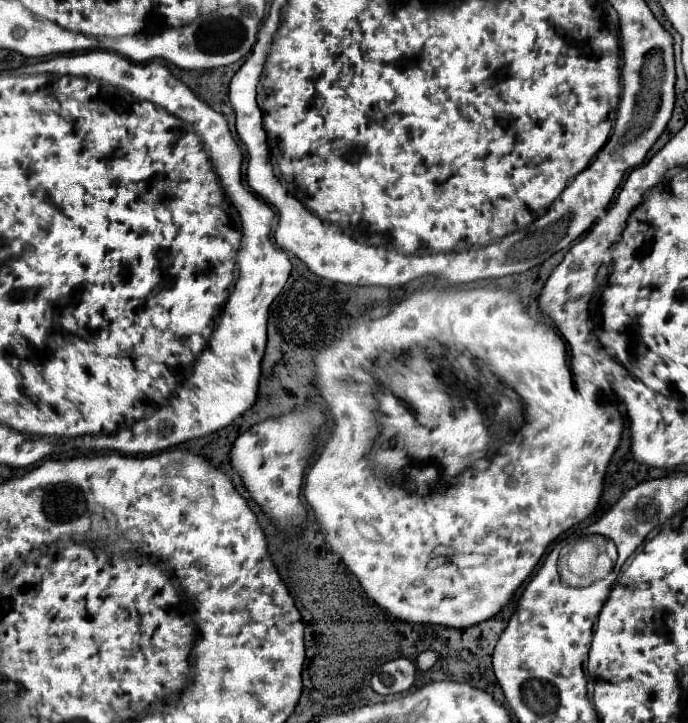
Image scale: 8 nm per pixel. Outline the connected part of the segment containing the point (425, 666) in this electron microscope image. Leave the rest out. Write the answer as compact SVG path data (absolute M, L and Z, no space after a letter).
M424 651L424 653L420 653L418 657L416 657L416 667L420 669L420 671L428 671L434 663L436 663L436 659L438 659L438 655L434 653L434 651Z

